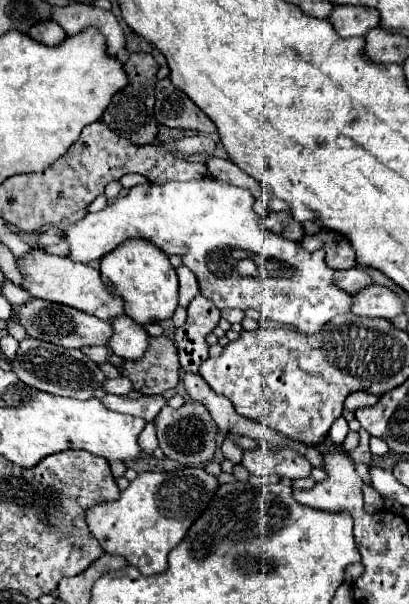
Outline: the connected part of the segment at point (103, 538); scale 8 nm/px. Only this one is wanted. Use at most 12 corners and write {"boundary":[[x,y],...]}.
{"boundary":[[204,468],[142,472],[86,512],[106,554],[168,568],[218,488]]}

